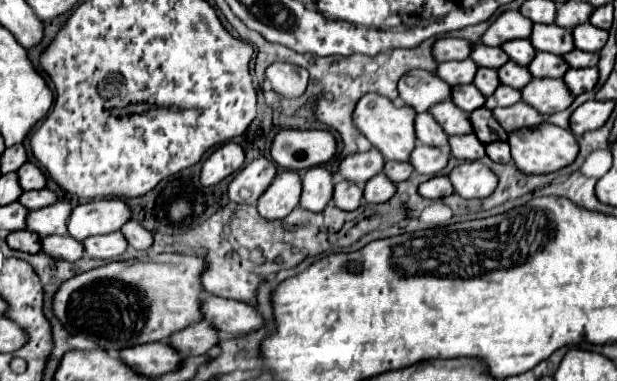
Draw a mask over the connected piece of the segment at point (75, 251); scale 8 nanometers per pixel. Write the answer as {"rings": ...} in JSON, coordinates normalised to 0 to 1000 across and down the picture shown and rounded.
{"rings":[[[78,619],[68,630],[68,661],[81,667],[91,682],[123,688],[136,672],[136,640],[117,619]]]}

